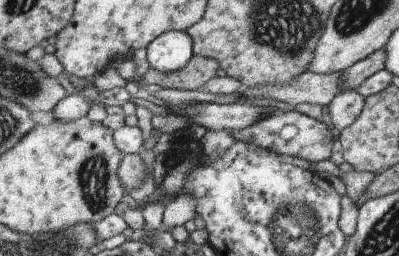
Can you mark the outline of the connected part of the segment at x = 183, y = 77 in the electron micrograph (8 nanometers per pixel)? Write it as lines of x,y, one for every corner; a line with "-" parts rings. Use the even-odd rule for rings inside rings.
192,56
192,59
175,72
159,72
149,68
140,81
140,85
147,86
156,83
166,89
202,89
206,83
215,78
220,64
214,58

